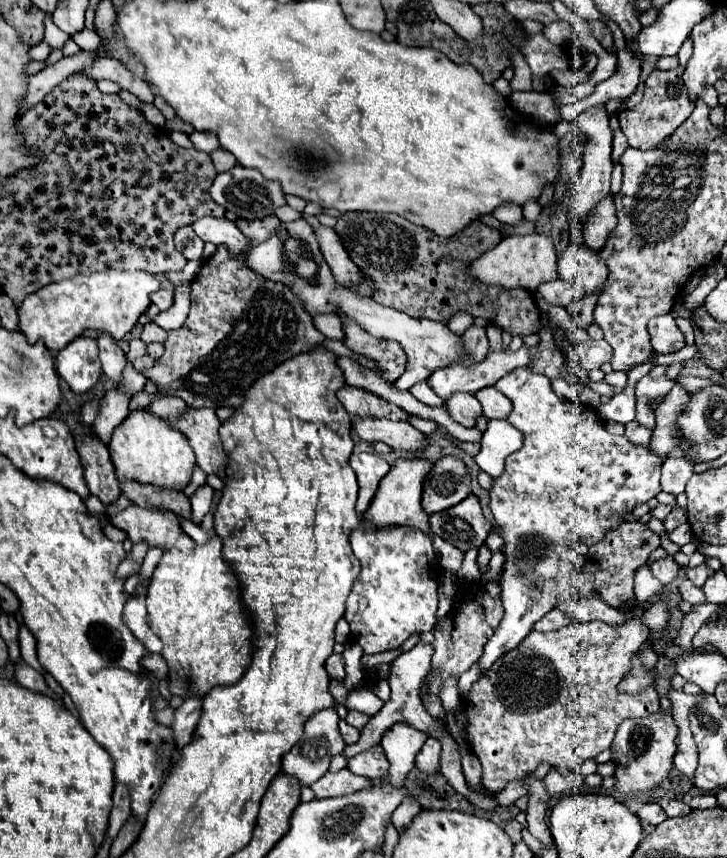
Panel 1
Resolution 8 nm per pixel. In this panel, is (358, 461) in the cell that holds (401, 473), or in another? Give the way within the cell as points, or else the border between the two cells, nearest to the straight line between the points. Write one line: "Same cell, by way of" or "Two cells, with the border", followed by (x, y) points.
Two cells, with the border (362, 516), (369, 508), (371, 501), (373, 501), (381, 479), (389, 473), (392, 467)

